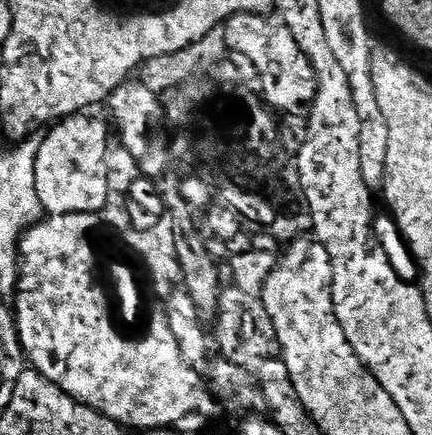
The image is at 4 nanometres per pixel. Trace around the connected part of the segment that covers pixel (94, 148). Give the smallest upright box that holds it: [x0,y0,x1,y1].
[37,115,108,214]

